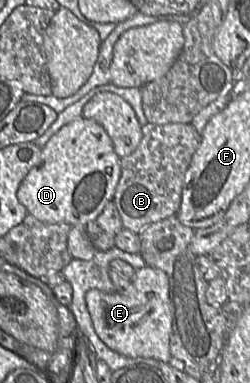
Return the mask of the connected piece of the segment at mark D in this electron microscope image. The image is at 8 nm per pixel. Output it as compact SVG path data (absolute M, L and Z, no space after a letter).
M78 117L42 147L39 161L21 181L16 196L28 214L41 222L85 226L112 202L121 175L120 163L106 130L92 119Z

